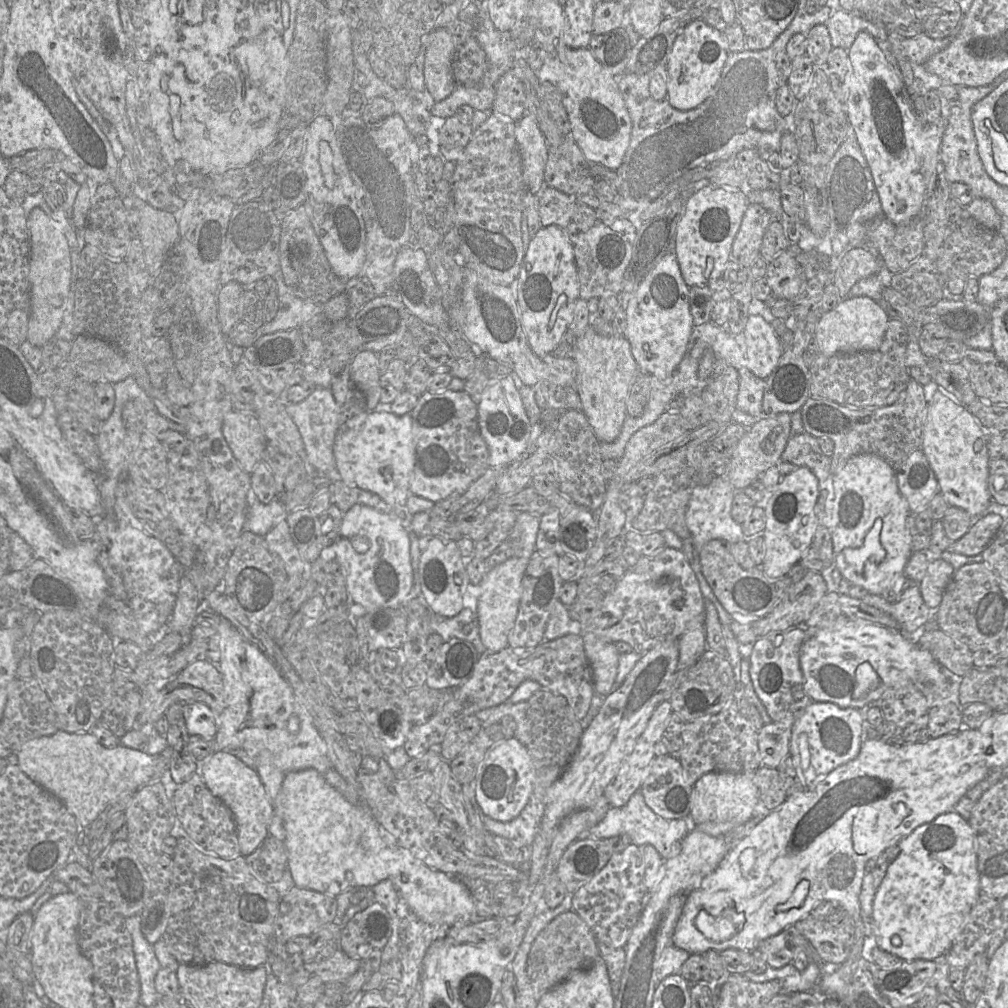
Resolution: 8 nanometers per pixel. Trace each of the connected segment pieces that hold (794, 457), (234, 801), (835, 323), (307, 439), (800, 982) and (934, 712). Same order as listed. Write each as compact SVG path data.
M808 433L791 436L781 460L809 468L818 478L820 488L830 474L831 457L822 452L817 438Z
M214 751L206 760L201 761L198 773L210 792L231 812L241 855L245 857L253 853L269 836L268 827L274 815L274 805L267 797L256 771L228 751Z
M845 297L833 310L819 317L814 333L818 350L824 356L876 351L883 342L889 320L890 317L882 304L870 297Z
M316 388L304 401L287 404L286 409L302 437L307 463L318 473L325 475L330 481L341 480L333 448L337 433L342 425L342 412L331 389Z
M812 961L803 971L799 971L792 962L781 968L768 965L763 973L757 974L753 971L747 971L743 975L758 983L777 980L782 986L782 993L793 994L814 989L823 975L823 964L820 961Z
M953 703L931 706L926 714L930 738L937 738L961 729L962 712Z

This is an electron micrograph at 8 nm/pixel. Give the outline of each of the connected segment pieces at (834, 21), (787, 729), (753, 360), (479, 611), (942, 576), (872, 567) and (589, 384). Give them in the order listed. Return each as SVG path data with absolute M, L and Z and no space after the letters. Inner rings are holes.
M848 11L833 13L826 22L833 47L849 50L860 32L867 32L876 40L882 50L887 36L884 28L878 28L873 22L859 14Z
M781 722L764 724L758 731L762 766L777 768L789 756L791 726Z
M749 315L743 333L748 367L756 377L765 380L775 369L782 355L780 338L770 323L760 315Z
M511 557L493 567L478 586L472 588L471 596L476 597L475 612L479 625L480 638L488 651L498 652L508 647L508 636L519 610L522 596L522 581L528 559Z
M932 560L919 586L926 605L935 611L941 604L944 592L952 580L955 569L945 560Z
M859 454L833 476L834 505L830 532L835 565L849 582L882 595L902 578L913 551L908 530L908 502L899 491L896 471L883 458Z
M591 326L576 341L570 356L576 366L575 388L585 415L600 442L612 442L627 418L626 399L640 373L630 344L623 336L600 336Z

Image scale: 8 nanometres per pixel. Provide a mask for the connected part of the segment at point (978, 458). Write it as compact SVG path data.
M941 387L928 403L921 450L937 478L939 492L948 504L965 510L974 520L979 518L987 510L991 498L986 436L968 408Z

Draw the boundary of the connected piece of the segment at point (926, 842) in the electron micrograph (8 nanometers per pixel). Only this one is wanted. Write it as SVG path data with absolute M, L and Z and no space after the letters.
M950 810L915 828L898 846L899 855L889 864L873 900L872 934L880 949L902 960L934 960L959 936L981 893L974 832L967 820Z

